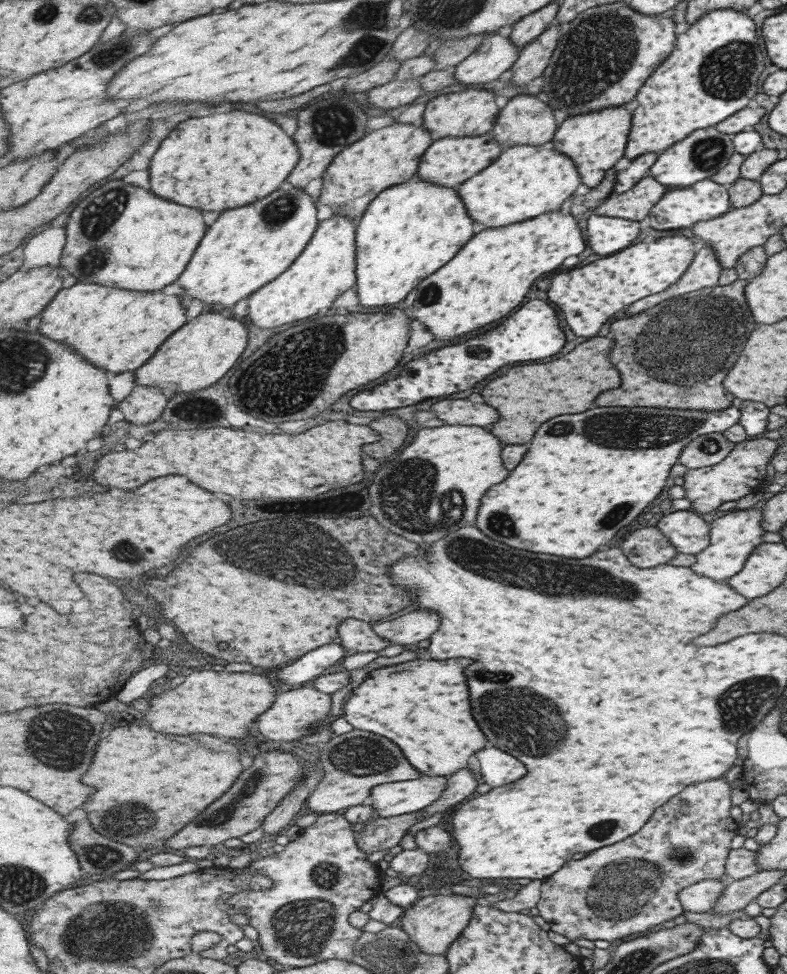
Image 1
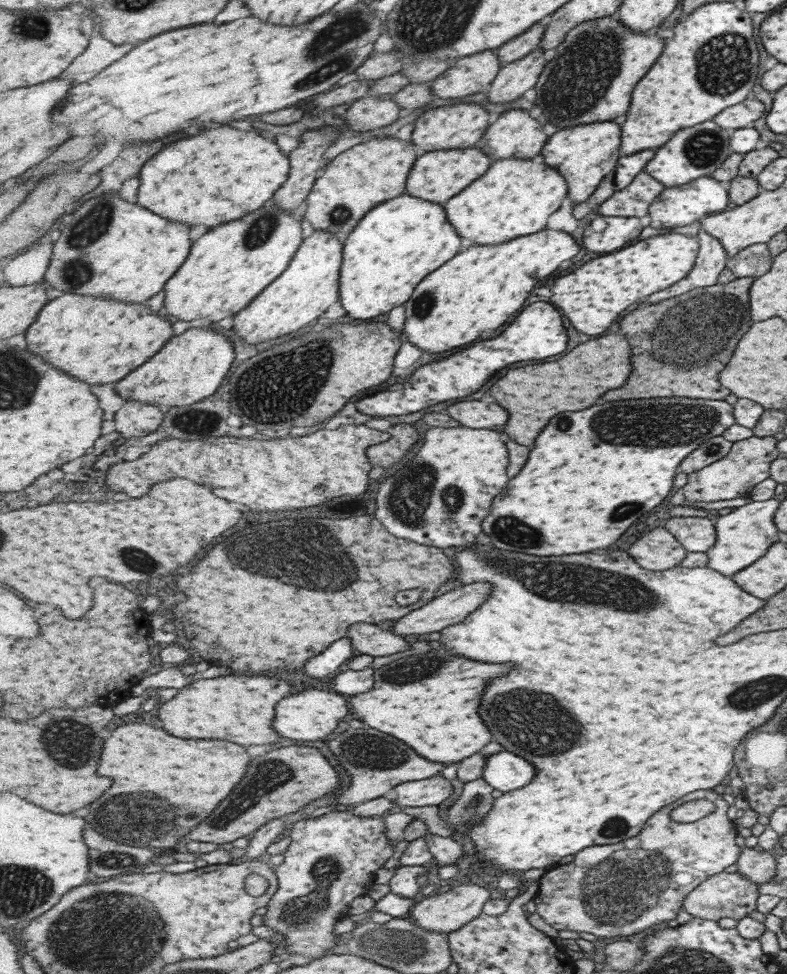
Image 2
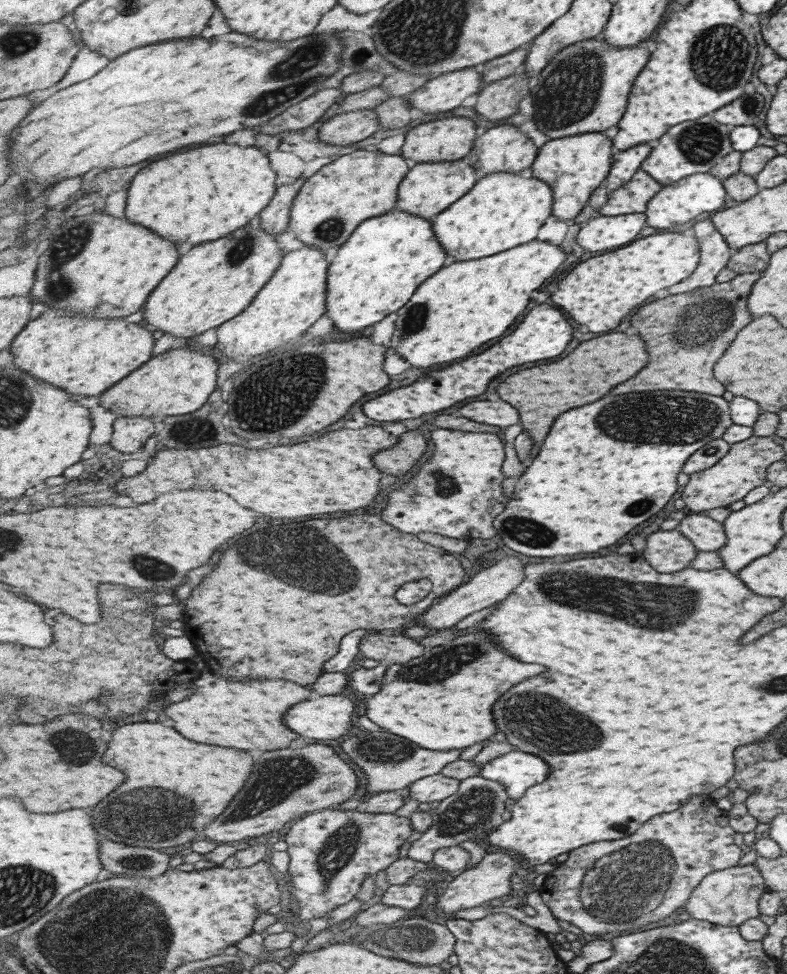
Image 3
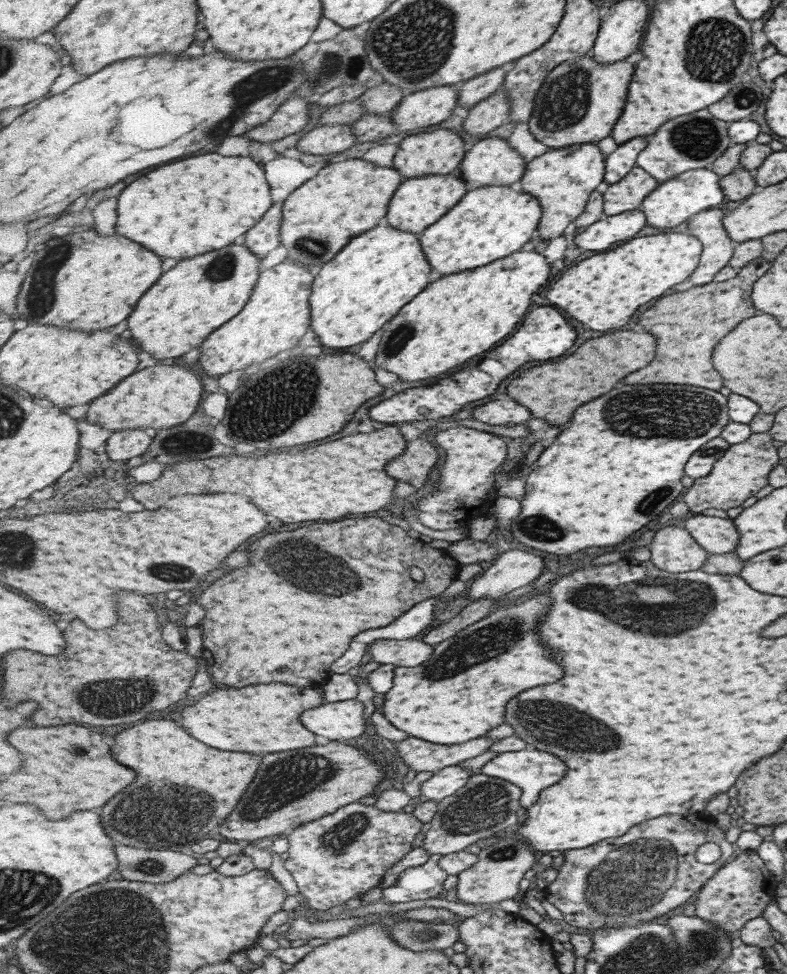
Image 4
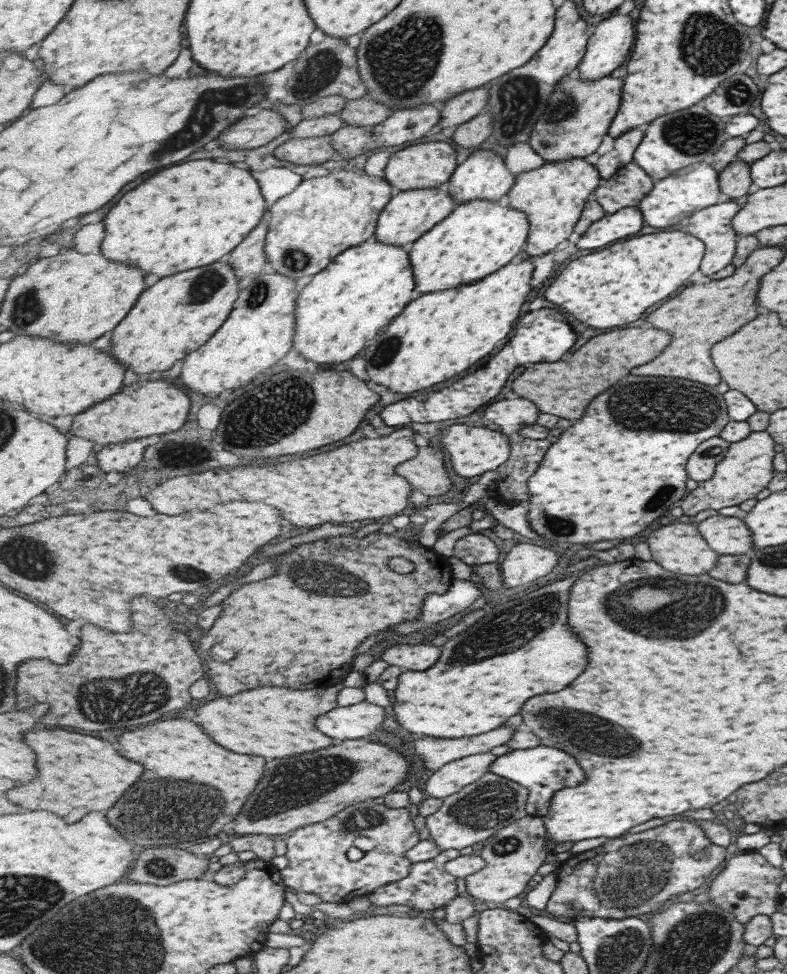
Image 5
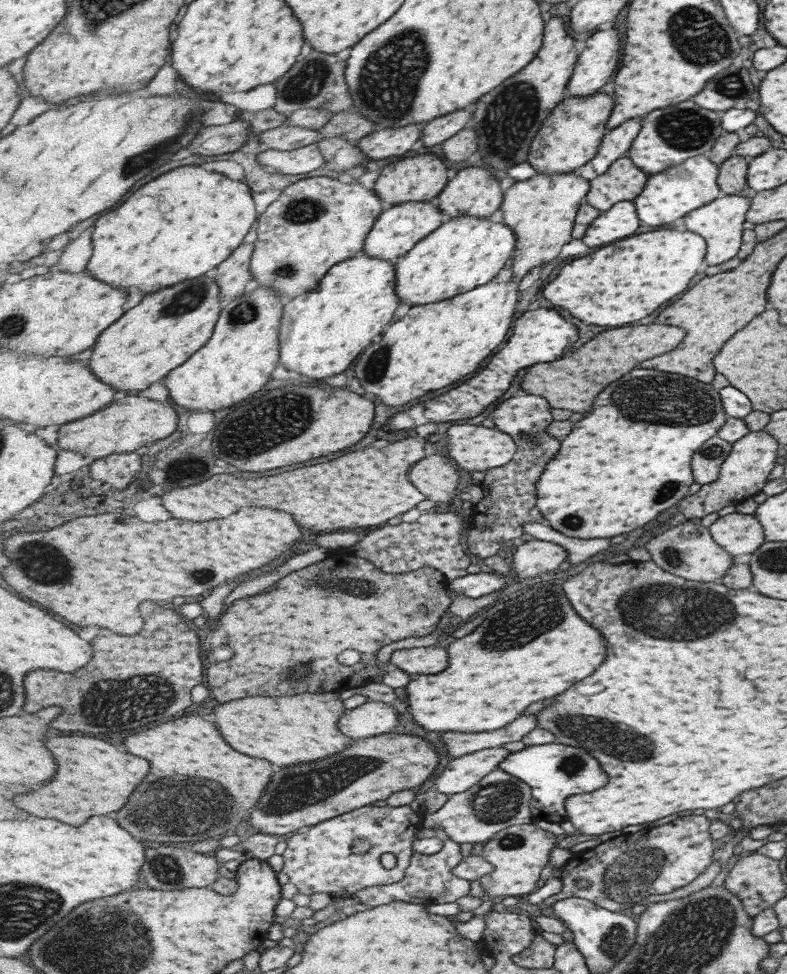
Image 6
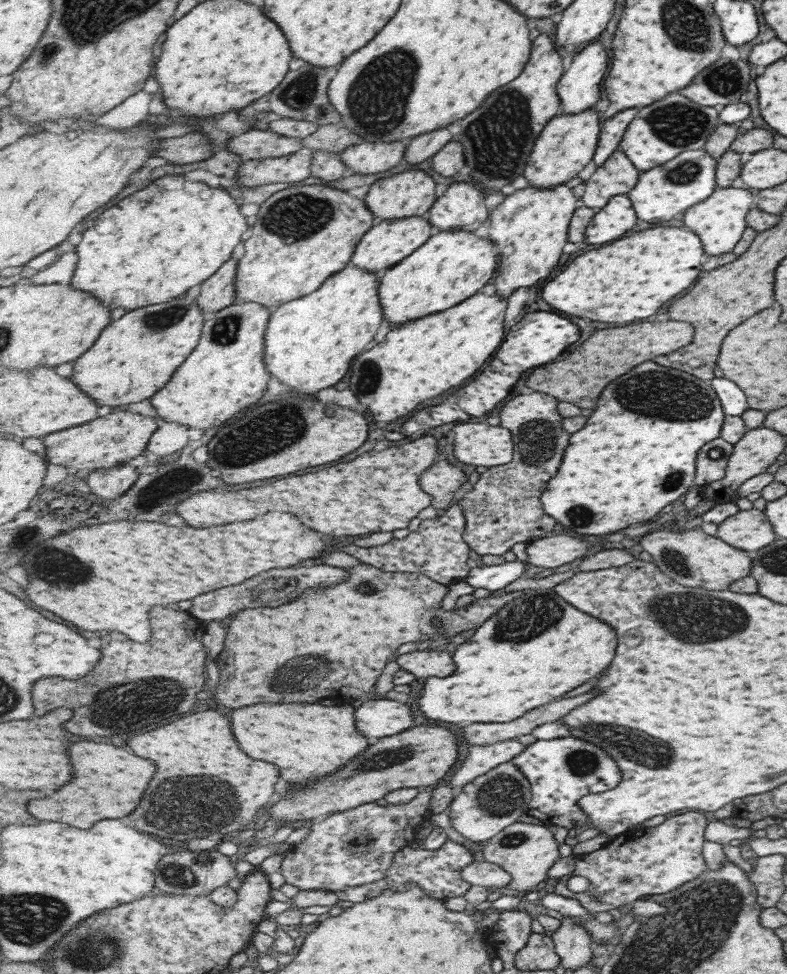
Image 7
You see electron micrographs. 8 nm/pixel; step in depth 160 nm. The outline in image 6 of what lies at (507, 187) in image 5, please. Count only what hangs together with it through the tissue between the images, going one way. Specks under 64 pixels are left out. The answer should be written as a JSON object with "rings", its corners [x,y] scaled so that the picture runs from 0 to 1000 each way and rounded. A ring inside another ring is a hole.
{"rings":[[[593,171],[586,174],[573,184],[563,196],[555,201],[558,213],[563,215],[568,225],[581,224],[582,222],[605,222],[616,224],[629,220],[638,214],[642,197],[635,185],[632,185],[624,174],[611,171]]]}

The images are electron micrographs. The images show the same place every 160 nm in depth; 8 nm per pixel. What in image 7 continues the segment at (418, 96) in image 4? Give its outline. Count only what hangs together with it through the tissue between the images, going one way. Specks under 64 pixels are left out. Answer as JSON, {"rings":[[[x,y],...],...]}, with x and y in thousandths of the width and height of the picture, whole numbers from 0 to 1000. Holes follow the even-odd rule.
{"rings":[[[518,144],[499,146],[463,146],[437,154],[433,159],[445,179],[479,179],[510,168],[515,162]]]}

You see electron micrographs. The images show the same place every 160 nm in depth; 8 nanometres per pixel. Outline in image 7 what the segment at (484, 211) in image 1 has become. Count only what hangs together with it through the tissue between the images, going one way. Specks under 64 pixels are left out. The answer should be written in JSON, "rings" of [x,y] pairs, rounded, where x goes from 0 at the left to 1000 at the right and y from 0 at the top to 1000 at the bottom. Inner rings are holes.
{"rings":[[[597,236],[553,238],[537,254],[497,277],[489,277],[483,281],[483,307],[488,313],[488,326],[498,331],[502,336],[507,336],[521,329],[571,318],[619,295],[621,290],[632,283],[635,269],[635,260],[623,244],[606,243]]]}

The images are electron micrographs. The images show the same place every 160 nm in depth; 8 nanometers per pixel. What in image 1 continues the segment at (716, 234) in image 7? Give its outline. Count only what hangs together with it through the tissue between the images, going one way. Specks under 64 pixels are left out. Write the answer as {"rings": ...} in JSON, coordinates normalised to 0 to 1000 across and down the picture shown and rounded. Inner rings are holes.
{"rings":[[[896,251],[881,267],[879,274],[869,281],[863,290],[854,292],[848,299],[836,300],[832,304],[822,304],[820,308],[807,310],[797,320],[812,322],[817,318],[835,314],[840,310],[858,306],[870,301],[879,301],[892,296],[910,295],[916,285],[916,269],[903,252]]]}

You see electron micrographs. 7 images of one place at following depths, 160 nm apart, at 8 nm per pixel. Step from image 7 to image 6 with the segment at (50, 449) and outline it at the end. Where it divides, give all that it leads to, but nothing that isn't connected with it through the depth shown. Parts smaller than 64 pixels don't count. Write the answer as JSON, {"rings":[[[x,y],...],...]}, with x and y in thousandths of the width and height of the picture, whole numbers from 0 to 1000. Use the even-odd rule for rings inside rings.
{"rings":[[[174,402],[164,403],[161,409],[151,413],[145,412],[116,427],[79,436],[75,440],[72,459],[126,472],[142,466],[169,464],[197,452],[207,452],[225,441],[225,433],[227,427],[219,412],[201,415],[189,409],[179,408]]]}

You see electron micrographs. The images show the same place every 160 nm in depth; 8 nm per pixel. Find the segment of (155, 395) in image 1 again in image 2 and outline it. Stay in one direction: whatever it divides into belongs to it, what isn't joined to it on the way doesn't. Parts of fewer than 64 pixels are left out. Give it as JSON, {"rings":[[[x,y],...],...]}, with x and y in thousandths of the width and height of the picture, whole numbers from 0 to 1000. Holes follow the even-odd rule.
{"rings":[[[164,411],[146,426],[147,441],[158,450],[182,450],[202,441],[210,423],[198,415]]]}

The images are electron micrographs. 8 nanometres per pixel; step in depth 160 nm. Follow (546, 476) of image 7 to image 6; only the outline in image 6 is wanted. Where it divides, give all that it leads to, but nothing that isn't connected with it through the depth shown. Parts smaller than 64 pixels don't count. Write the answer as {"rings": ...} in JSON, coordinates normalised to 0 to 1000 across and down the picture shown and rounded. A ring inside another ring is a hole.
{"rings":[[[657,407],[642,411],[623,427],[629,431],[628,437],[639,444],[645,444],[656,452],[657,462],[654,472],[635,480],[618,485],[611,496],[615,507],[607,517],[601,521],[600,540],[596,542],[593,554],[595,566],[612,575],[629,571],[634,565],[642,564],[642,559],[653,552],[667,553],[667,538],[686,536],[693,532],[682,522],[682,495],[687,493],[695,476],[708,468],[713,460],[713,452],[700,448],[695,439],[703,435],[700,415],[690,407]]]}

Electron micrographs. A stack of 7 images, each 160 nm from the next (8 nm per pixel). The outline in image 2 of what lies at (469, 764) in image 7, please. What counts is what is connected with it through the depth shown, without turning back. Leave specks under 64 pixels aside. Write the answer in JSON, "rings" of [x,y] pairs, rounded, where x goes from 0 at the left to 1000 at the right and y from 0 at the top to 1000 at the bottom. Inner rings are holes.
{"rings":[[[553,796],[540,801],[515,803],[494,812],[489,818],[507,828],[558,828],[576,817],[573,800]]]}

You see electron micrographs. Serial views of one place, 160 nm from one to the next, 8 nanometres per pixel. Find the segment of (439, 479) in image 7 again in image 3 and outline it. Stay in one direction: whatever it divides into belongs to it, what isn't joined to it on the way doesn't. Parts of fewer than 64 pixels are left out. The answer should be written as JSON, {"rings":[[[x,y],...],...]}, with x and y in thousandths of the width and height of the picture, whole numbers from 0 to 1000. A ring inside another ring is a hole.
{"rings":[[[520,441],[517,446],[511,446],[510,454],[504,458],[485,462],[474,468],[474,474],[484,486],[499,488],[499,490],[517,489],[525,478],[535,472],[535,468],[543,464],[543,452],[527,444]]]}

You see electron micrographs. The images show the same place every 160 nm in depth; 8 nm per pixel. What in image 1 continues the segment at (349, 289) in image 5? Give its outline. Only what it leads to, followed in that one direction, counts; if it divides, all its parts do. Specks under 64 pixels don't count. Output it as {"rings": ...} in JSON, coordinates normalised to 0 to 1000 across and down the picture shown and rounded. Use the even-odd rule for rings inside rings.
{"rings":[[[530,179],[512,189],[488,195],[455,226],[456,312],[471,320],[512,313],[535,290],[574,270],[607,235],[581,192],[550,189]]]}

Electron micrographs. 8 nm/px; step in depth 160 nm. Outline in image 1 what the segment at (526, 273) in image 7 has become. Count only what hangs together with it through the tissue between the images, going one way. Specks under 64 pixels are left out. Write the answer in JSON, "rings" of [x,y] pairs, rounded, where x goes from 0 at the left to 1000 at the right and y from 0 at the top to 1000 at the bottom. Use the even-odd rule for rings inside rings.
{"rings":[[[765,111],[746,117],[722,120],[708,132],[701,148],[712,156],[722,157],[732,165],[742,189],[750,193],[761,191],[773,176],[795,160],[799,138],[803,136],[804,118],[797,111]]]}

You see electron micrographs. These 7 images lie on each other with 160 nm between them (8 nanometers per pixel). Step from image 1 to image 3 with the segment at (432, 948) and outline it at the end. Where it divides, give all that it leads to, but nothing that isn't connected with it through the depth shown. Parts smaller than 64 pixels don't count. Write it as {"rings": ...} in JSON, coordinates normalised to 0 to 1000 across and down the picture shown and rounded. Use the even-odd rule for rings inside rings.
{"rings":[[[637,872],[634,875],[618,876],[602,890],[588,894],[565,911],[565,915],[555,927],[563,934],[565,944],[568,946],[576,944],[583,934],[606,932],[624,924],[629,925],[629,922],[644,921],[644,918],[649,918],[649,901],[654,899],[657,891],[661,891],[659,883],[652,881],[649,874]]]}

